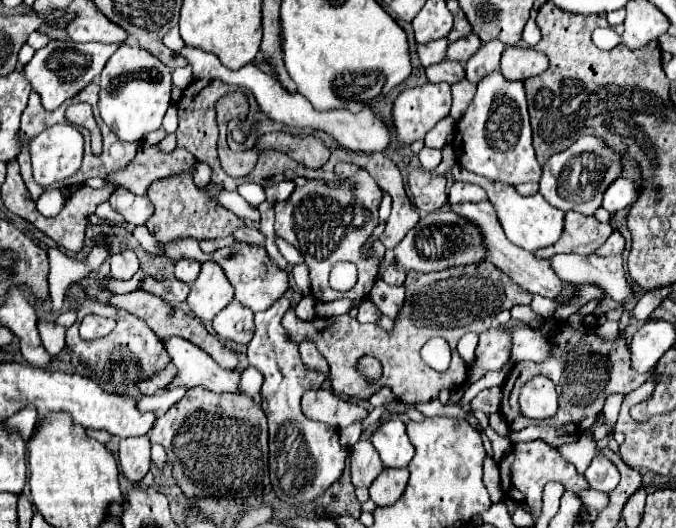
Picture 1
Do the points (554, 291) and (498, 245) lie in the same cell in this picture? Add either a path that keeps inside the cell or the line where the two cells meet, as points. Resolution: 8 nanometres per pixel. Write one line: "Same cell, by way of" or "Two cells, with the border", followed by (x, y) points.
Same cell, by way of (554, 290)

